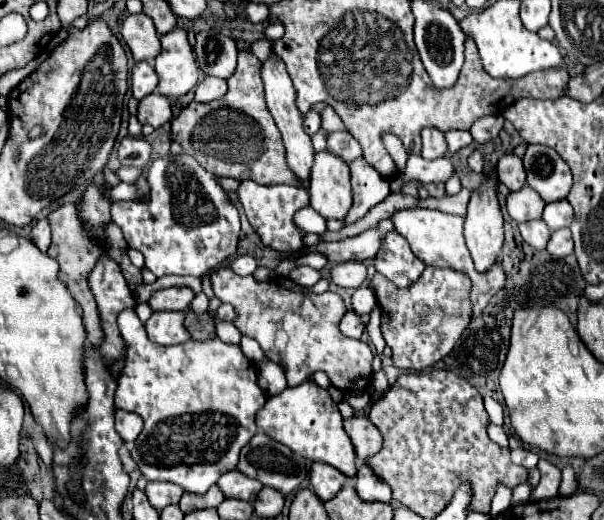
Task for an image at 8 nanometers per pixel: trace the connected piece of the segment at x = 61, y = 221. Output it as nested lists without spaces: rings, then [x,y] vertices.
[[[67,203],[67,205],[59,207],[57,211],[51,211],[47,215],[47,219],[51,225],[51,235],[53,235],[47,255],[59,263],[59,281],[65,283],[65,287],[69,289],[73,299],[81,305],[81,317],[83,317],[83,325],[87,331],[87,341],[91,345],[97,345],[97,343],[101,343],[103,335],[101,335],[101,327],[99,327],[99,319],[97,319],[97,305],[93,303],[93,295],[87,287],[85,277],[91,271],[91,267],[95,265],[97,257],[103,253],[103,249],[85,235],[83,227],[81,227],[81,219],[77,219],[77,209],[73,203]]]

